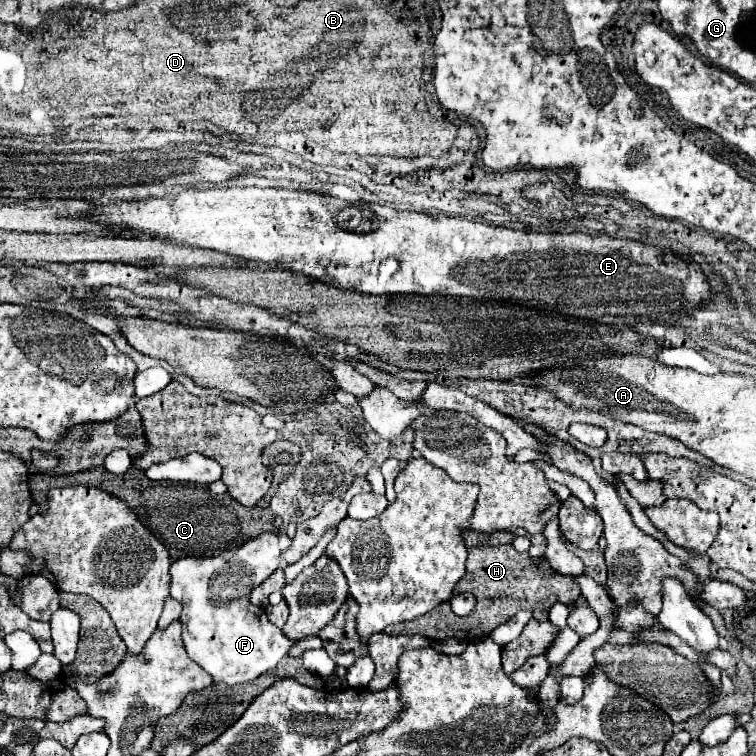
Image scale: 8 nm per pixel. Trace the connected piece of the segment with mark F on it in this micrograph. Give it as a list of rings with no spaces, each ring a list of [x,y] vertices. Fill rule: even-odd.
[[[264,531],[262,535],[250,539],[248,543],[226,549],[214,557],[184,557],[172,563],[170,593],[184,607],[180,619],[184,625],[182,639],[184,639],[186,651],[192,661],[196,661],[206,673],[212,675],[214,683],[224,681],[226,685],[240,685],[240,683],[254,681],[262,673],[272,671],[278,665],[278,661],[284,655],[288,655],[294,641],[284,639],[284,633],[276,625],[266,621],[266,613],[248,601],[248,595],[254,589],[254,585],[260,585],[277,569],[285,570],[287,567],[288,564],[283,559],[282,551],[278,546],[278,531]]]

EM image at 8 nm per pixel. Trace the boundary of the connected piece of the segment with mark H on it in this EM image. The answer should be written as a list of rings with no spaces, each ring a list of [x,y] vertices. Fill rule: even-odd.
[[[500,545],[500,547],[472,547],[472,549],[468,549],[468,561],[466,561],[466,575],[456,583],[456,587],[454,587],[454,593],[462,593],[462,591],[470,591],[470,593],[474,593],[474,597],[476,597],[476,607],[474,607],[474,611],[468,615],[468,617],[462,617],[462,619],[466,619],[464,623],[458,623],[458,627],[450,621],[450,617],[452,615],[444,615],[444,617],[448,617],[448,619],[440,619],[438,623],[434,623],[434,625],[442,625],[442,629],[440,627],[434,627],[434,629],[420,629],[418,633],[420,635],[424,635],[424,637],[428,637],[428,639],[436,639],[436,641],[440,641],[440,639],[446,639],[446,637],[458,637],[458,639],[474,639],[474,637],[482,637],[482,635],[490,635],[498,625],[502,625],[508,617],[512,617],[512,615],[516,615],[516,611],[520,611],[520,609],[530,609],[530,611],[534,611],[534,609],[538,609],[542,603],[546,605],[546,609],[550,609],[554,603],[574,603],[576,599],[578,599],[578,595],[580,595],[580,585],[576,583],[576,579],[574,577],[564,577],[564,575],[560,575],[560,573],[556,573],[550,565],[548,565],[548,561],[546,559],[534,559],[534,557],[530,557],[528,553],[518,553],[512,545]]]

